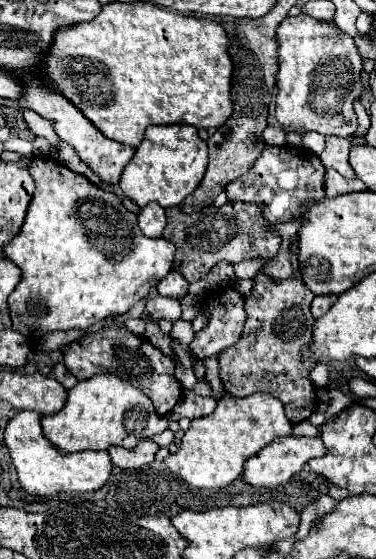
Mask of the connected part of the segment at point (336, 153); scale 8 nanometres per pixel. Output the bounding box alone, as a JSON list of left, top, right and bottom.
[319,136,355,178]

